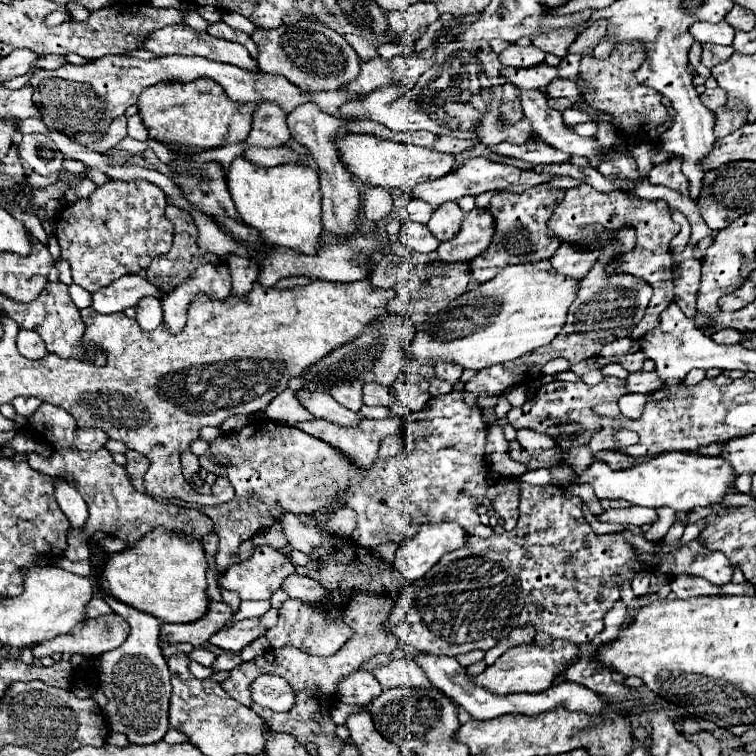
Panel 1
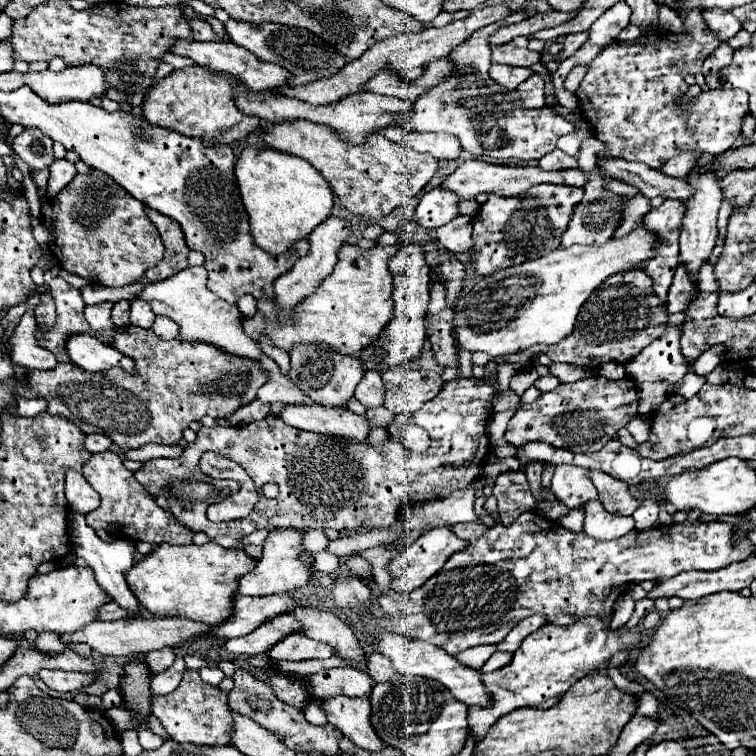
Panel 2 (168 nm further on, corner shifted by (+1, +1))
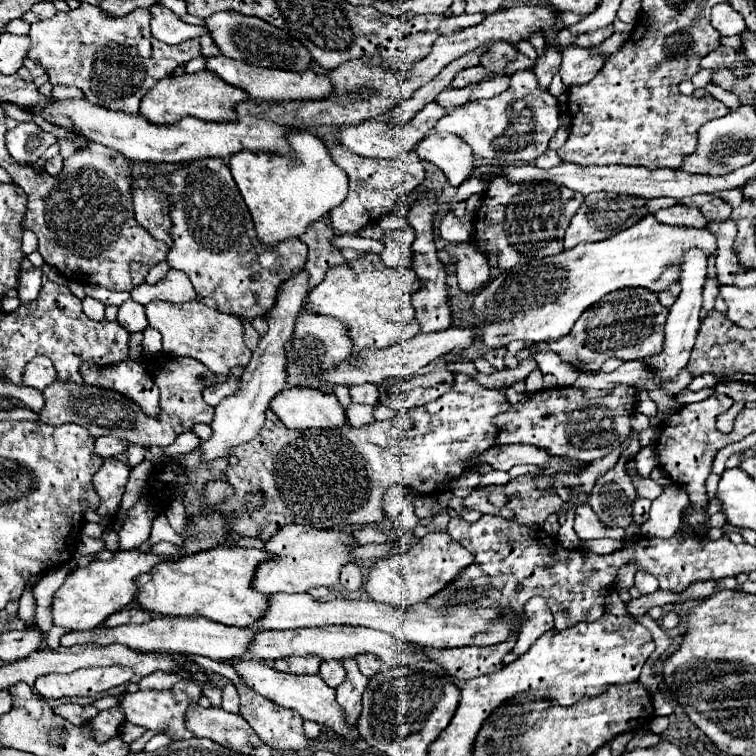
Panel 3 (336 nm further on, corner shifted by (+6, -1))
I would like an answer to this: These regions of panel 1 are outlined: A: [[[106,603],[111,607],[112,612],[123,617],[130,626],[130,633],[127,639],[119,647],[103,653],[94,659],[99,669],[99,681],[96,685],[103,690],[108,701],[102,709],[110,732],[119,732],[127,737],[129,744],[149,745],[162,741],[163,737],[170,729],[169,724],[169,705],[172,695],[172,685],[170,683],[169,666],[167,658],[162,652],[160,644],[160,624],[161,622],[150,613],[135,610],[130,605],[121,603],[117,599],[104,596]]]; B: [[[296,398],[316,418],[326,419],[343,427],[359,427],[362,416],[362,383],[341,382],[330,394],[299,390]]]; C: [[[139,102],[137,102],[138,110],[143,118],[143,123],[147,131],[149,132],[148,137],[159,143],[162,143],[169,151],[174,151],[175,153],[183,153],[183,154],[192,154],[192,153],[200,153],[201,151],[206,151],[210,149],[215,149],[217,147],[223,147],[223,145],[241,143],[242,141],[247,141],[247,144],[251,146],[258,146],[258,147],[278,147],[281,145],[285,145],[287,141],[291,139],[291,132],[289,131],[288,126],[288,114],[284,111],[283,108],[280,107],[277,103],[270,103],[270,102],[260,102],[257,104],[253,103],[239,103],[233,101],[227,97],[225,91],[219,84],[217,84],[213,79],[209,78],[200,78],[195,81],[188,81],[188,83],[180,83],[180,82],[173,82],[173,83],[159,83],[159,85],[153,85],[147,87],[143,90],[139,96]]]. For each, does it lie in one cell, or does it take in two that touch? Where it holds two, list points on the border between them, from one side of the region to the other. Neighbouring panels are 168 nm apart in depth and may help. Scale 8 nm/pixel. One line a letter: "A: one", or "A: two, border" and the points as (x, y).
A: one
B: two, border (330, 393), (347, 408), (359, 412)
C: two, border (256, 104), (252, 112), (251, 127), (246, 140)

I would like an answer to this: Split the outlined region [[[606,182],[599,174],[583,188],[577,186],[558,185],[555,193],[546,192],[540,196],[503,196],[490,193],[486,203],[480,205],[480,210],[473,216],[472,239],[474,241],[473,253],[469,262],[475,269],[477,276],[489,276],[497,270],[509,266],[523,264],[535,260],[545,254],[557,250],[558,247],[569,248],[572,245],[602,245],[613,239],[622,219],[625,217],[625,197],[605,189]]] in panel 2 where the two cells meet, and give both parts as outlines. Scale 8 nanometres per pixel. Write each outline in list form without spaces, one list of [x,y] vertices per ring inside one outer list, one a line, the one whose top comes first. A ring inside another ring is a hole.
[[[599,174],[583,186],[583,201],[578,204],[572,218],[562,234],[561,247],[569,248],[572,245],[602,245],[613,239],[622,219],[625,217],[625,197],[605,189],[606,182]]]
[[[558,185],[555,193],[540,196],[503,196],[490,193],[486,203],[473,216],[473,253],[469,262],[477,276],[489,276],[497,270],[535,260],[561,247],[561,237],[566,231],[574,208],[583,201],[584,189],[577,186]]]

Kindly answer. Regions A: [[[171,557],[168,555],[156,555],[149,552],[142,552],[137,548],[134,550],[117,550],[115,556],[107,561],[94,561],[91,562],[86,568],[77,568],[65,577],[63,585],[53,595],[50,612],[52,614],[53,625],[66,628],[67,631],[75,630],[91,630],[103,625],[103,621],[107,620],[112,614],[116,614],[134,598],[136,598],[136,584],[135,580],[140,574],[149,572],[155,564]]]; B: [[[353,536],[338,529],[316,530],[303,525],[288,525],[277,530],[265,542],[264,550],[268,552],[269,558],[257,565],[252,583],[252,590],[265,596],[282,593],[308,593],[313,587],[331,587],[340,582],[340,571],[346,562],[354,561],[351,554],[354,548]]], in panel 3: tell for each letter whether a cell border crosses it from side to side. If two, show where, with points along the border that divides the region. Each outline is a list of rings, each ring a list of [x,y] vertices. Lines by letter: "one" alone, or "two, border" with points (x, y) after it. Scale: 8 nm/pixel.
A: one
B: one

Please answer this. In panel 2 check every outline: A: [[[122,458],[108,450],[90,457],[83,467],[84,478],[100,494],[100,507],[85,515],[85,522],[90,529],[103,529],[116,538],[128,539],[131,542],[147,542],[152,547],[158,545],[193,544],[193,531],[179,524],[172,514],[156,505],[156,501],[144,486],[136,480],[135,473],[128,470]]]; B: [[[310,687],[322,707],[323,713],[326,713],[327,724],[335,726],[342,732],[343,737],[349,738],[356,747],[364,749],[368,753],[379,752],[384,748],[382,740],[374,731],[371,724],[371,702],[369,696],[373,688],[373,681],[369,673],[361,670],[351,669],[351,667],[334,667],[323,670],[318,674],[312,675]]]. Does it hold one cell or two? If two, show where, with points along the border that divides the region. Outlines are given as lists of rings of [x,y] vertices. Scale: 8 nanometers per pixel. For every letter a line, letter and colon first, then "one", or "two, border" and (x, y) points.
A: one
B: two, border (368, 697), (350, 696), (340, 693), (324, 698)

